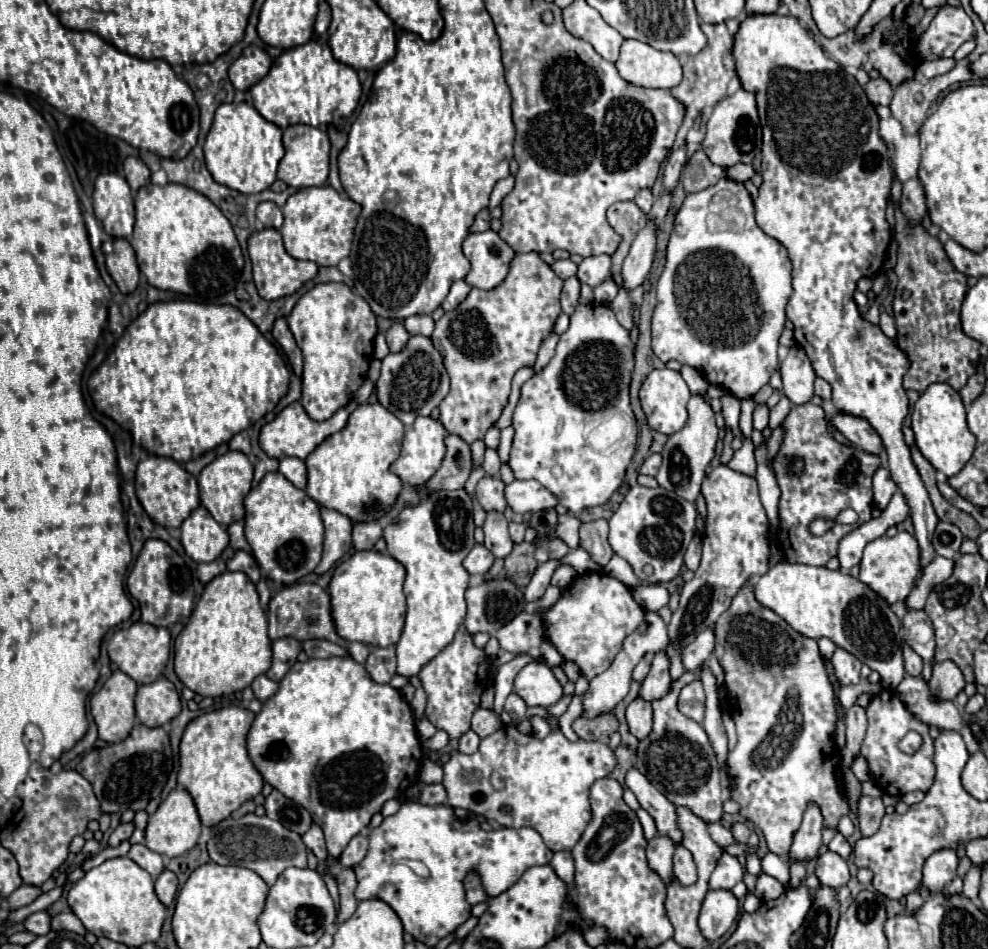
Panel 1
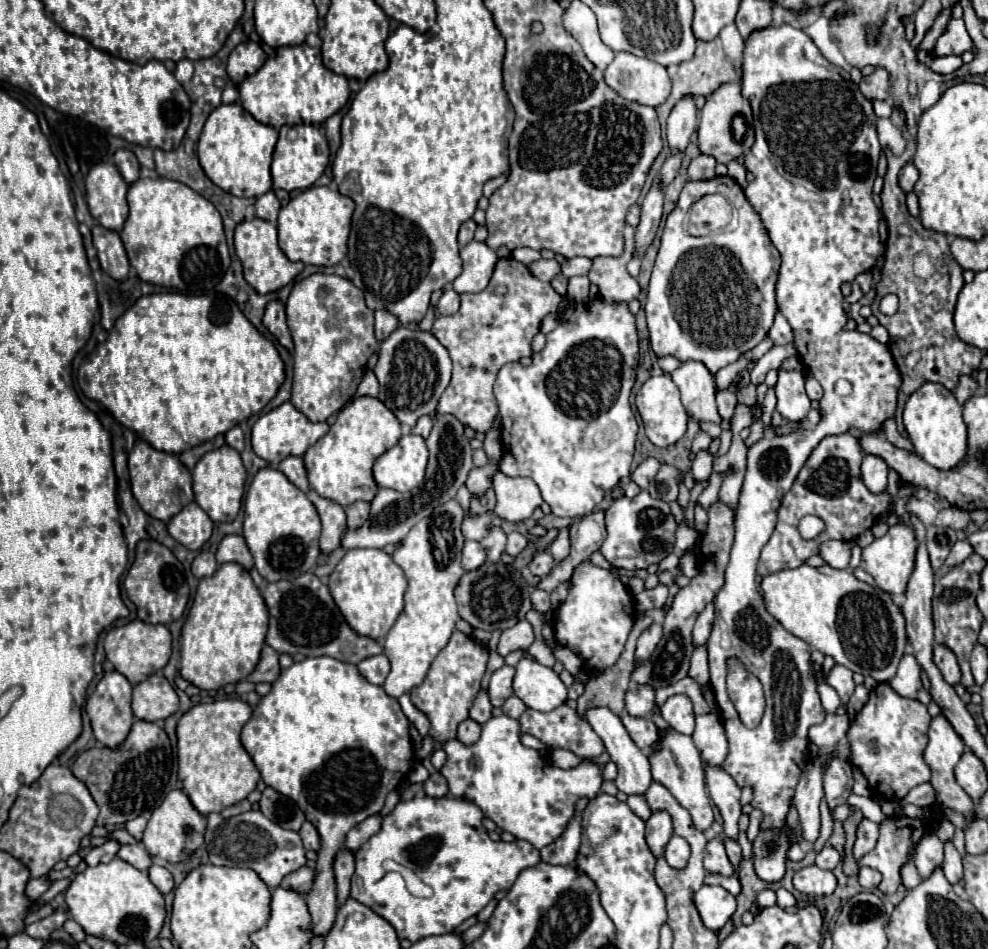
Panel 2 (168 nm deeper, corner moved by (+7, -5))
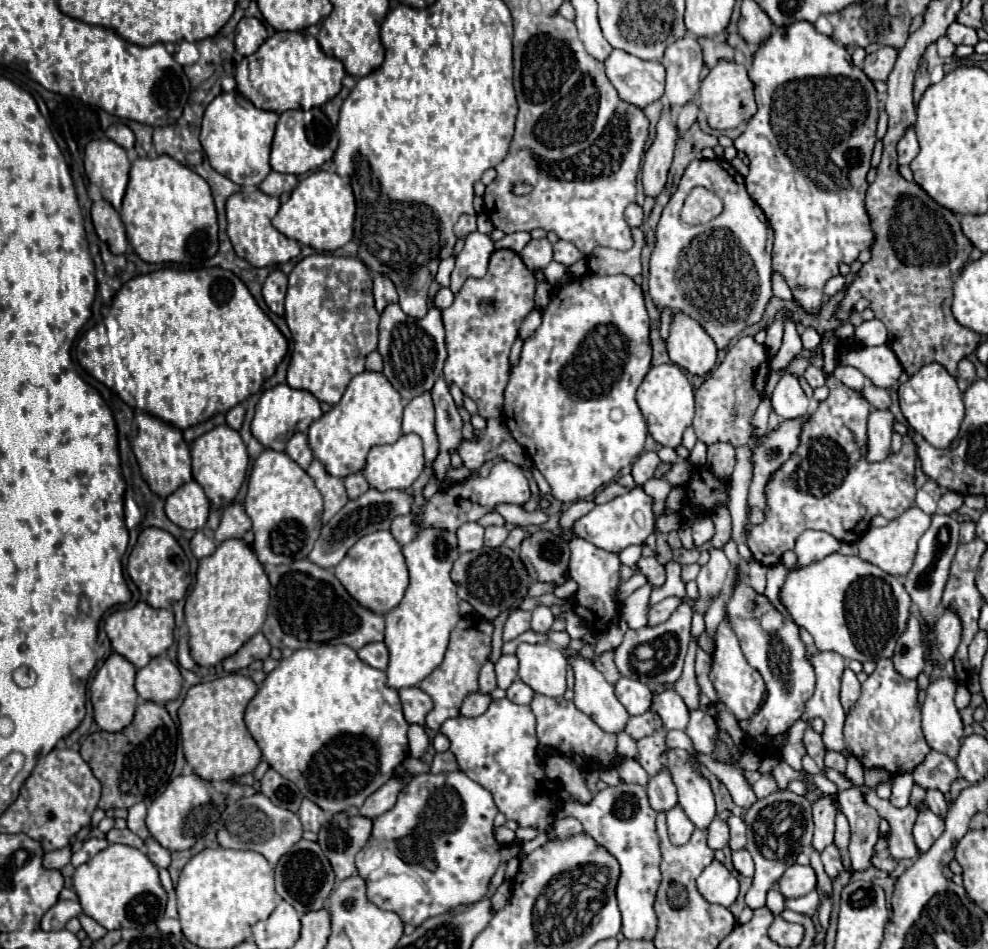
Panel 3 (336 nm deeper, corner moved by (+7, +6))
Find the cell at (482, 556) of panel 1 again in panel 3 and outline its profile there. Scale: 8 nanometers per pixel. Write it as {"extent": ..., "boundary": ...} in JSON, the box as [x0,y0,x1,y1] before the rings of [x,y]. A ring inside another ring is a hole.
{"extent":[457,522,483,552],"boundary":[[[465,522],[457,530],[457,544],[459,544],[459,552],[479,550],[483,546],[483,528],[477,522]]]}

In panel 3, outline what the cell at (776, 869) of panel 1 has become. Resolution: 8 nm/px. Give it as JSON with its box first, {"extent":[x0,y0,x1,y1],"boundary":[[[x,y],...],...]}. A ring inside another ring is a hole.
{"extent":[785,890,819,916],"boundary":[[[813,890],[813,892],[809,892],[809,894],[805,894],[805,896],[797,898],[797,900],[787,900],[787,904],[785,904],[785,906],[787,906],[789,910],[797,912],[797,914],[813,916],[813,914],[815,914],[815,910],[819,908],[819,894]]]}

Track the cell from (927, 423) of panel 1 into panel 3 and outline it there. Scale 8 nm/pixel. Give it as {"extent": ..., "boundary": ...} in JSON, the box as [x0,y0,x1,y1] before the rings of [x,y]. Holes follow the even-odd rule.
{"extent":[899,362,965,448],"boundary":[[[937,362],[923,366],[917,374],[899,386],[899,404],[903,416],[915,428],[915,432],[919,432],[935,448],[947,448],[947,444],[955,440],[965,416],[963,394],[957,388],[955,378]]]}

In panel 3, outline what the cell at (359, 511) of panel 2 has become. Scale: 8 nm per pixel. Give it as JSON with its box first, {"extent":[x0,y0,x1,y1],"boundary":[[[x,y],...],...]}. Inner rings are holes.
{"extent":[343,472,369,498],"boundary":[[[363,472],[349,474],[349,476],[343,478],[343,482],[345,482],[345,488],[347,488],[349,498],[359,498],[363,492],[369,490],[369,484],[367,484],[367,480],[363,478]]]}

